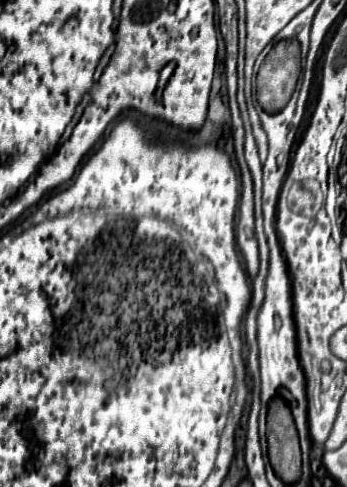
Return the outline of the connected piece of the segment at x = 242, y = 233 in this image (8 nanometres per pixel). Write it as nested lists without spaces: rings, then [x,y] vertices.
[[[239,159],[241,167],[241,201],[239,201],[239,219],[237,219],[237,245],[243,253],[247,271],[251,277],[257,275],[257,265],[259,265],[259,251],[257,251],[257,241],[253,235],[253,187],[249,185],[249,173],[245,169],[245,163]]]

